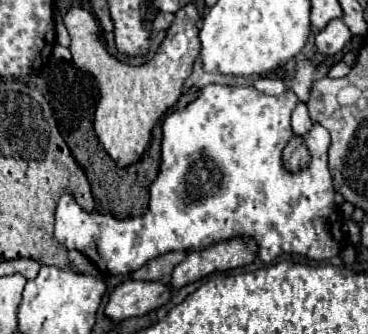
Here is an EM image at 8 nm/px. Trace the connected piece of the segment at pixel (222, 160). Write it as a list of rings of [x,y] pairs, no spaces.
[[[211,84],[203,88],[199,98],[187,108],[167,114],[163,120],[161,168],[149,190],[149,210],[141,218],[117,220],[103,214],[87,214],[79,208],[71,194],[63,194],[55,214],[55,238],[67,248],[84,253],[105,274],[125,275],[139,270],[149,260],[167,252],[203,250],[211,244],[251,238],[257,242],[257,258],[273,262],[279,254],[303,254],[313,260],[327,260],[339,254],[347,238],[335,203],[335,190],[327,168],[329,132],[315,124],[305,134],[311,150],[311,166],[299,174],[289,174],[281,164],[281,150],[293,138],[291,112],[297,106],[297,96],[285,90],[281,96],[267,96],[253,86],[229,88]]]

